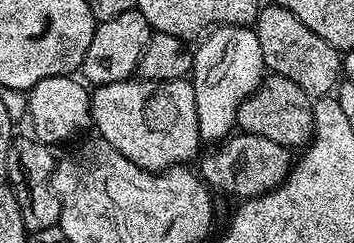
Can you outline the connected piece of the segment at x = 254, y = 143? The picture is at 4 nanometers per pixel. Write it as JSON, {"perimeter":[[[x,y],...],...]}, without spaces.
{"perimeter":[[[235,132],[212,145],[211,150],[202,155],[197,162],[197,173],[212,191],[232,194],[235,200],[257,198],[268,194],[287,179],[293,165],[293,154],[288,147],[265,140],[265,136],[253,136],[246,132]]]}

